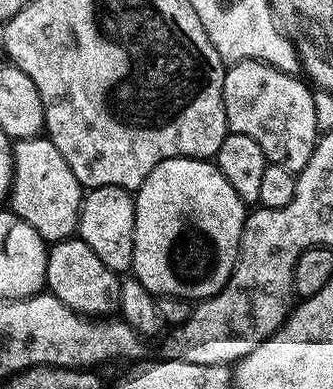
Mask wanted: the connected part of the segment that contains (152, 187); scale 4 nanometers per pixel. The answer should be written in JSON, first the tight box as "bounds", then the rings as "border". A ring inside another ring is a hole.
{"bounds":[131,157,247,303],"border":[[[199,157],[167,159],[155,166],[147,175],[147,179],[143,179],[143,183],[135,190],[133,206],[135,207],[135,251],[133,252],[131,273],[135,280],[143,283],[143,287],[147,287],[147,291],[157,297],[183,297],[194,303],[203,301],[207,297],[214,297],[227,283],[227,279],[233,274],[233,269],[237,265],[237,252],[247,216],[246,202],[241,201],[239,195],[235,195],[235,187],[231,187],[231,183],[227,183],[223,171],[219,171],[217,164],[212,160]]]}

